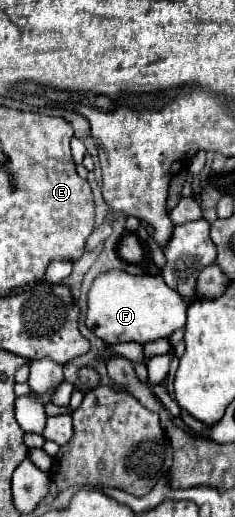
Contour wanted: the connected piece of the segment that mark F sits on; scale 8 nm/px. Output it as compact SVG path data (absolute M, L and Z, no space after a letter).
M112 270L100 274L88 292L86 326L106 344L150 342L170 336L186 322L186 302L178 290L166 286L160 274L128 274Z

